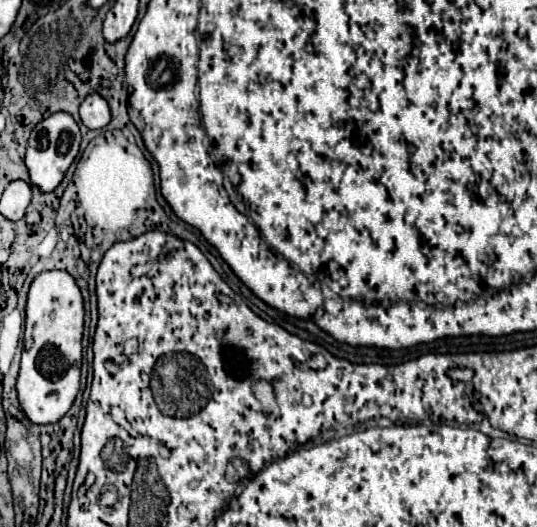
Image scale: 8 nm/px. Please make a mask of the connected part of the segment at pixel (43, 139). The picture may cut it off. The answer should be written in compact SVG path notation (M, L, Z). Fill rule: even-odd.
M57 112L57 114L51 114L49 118L45 118L43 122L39 122L31 132L27 154L25 154L25 164L27 164L27 170L31 176L31 184L35 184L45 194L53 192L61 184L67 168L73 164L73 160L79 152L79 142L81 142L79 126L71 114Z

